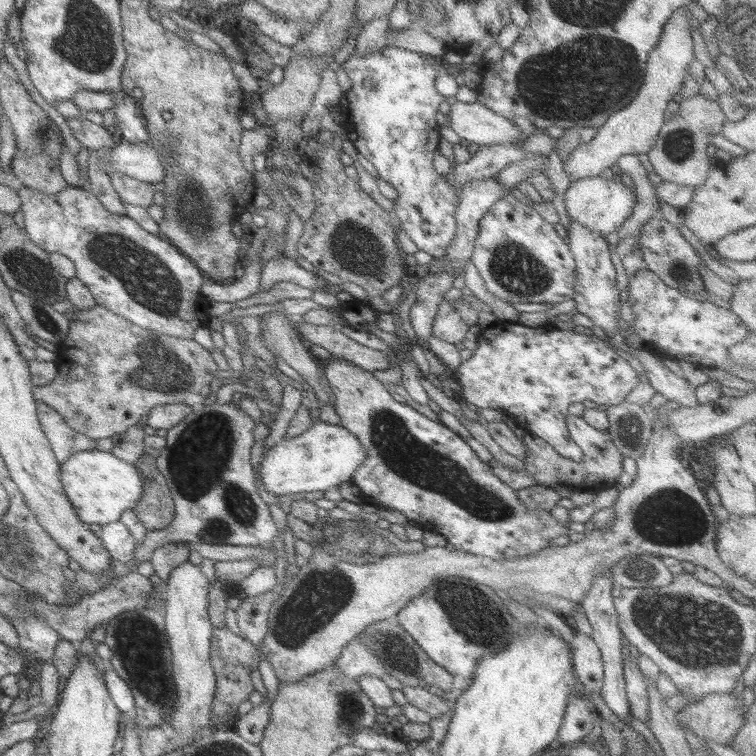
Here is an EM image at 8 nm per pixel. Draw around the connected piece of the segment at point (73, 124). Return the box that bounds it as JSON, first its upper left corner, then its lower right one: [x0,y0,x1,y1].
[65,115,116,151]

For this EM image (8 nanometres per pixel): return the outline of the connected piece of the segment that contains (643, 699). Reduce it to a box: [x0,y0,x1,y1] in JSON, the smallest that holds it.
[622,658,648,726]

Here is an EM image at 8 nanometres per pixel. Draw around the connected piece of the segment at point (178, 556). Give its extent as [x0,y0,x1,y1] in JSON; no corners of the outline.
[148,542,189,584]

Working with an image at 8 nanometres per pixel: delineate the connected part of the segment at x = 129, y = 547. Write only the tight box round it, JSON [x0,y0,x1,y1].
[96,520,135,562]

